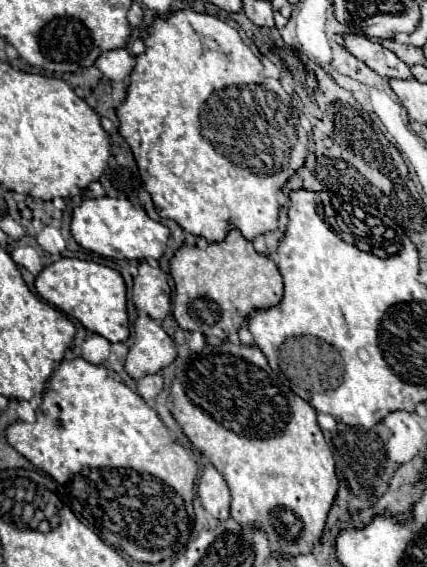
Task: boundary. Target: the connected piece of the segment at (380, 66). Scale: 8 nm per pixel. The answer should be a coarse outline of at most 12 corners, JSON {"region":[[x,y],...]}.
{"region":[[345,35],[345,47],[385,79],[409,79],[411,69],[381,43]]}

